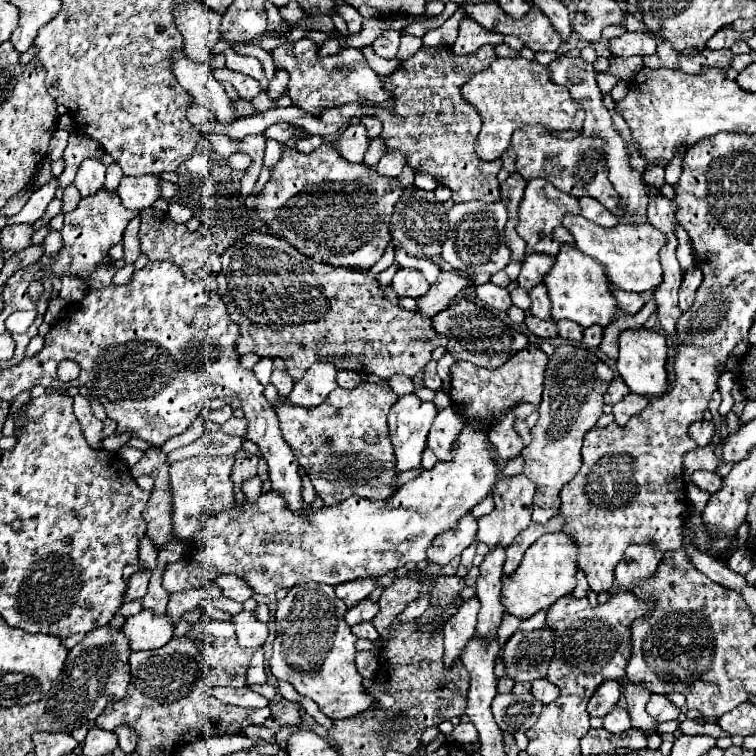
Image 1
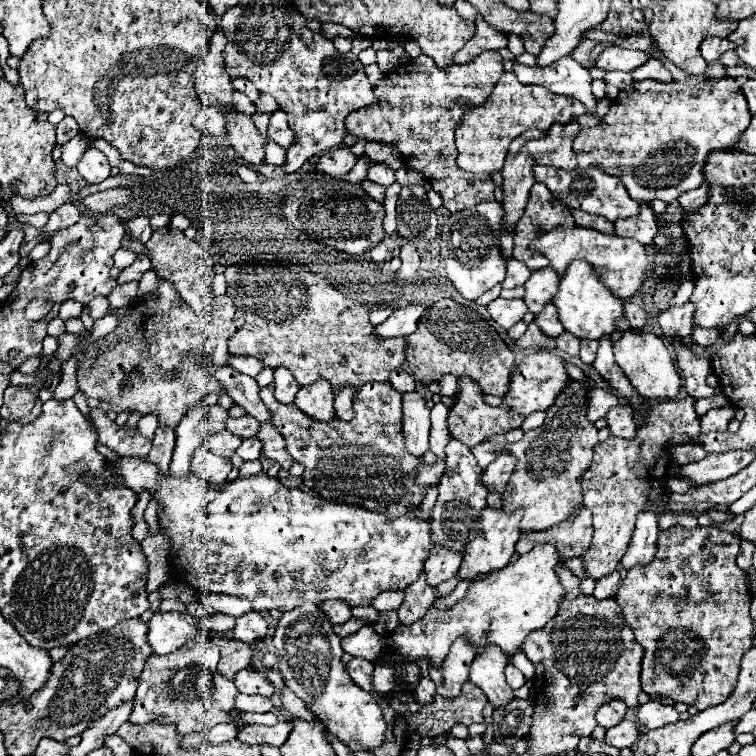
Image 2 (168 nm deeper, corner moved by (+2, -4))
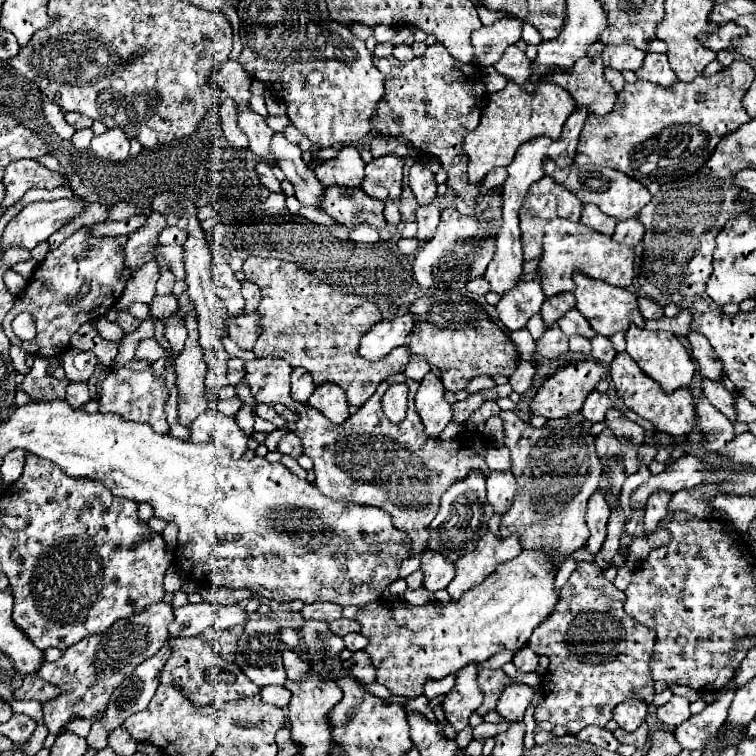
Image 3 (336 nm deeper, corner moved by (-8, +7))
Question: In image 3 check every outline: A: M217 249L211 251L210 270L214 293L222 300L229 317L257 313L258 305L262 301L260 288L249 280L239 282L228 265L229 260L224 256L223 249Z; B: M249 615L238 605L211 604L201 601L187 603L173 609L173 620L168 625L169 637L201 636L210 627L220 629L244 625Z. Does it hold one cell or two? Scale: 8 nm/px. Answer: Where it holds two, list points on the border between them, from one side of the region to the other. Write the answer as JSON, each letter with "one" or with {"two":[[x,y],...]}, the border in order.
{"A":{"two":[[241,282],[240,295],[243,298],[244,304],[240,313]]},"B":"one"}

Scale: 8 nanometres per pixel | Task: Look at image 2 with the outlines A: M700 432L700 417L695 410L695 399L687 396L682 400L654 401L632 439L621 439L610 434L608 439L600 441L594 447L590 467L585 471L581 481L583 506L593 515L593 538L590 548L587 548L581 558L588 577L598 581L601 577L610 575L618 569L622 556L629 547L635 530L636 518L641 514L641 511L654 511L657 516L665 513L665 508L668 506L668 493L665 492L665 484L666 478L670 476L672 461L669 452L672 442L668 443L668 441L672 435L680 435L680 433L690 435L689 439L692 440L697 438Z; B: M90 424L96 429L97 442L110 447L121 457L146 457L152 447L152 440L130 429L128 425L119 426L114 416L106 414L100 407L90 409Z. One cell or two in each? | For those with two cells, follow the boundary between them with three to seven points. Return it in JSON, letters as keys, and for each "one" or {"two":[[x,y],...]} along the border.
{"A":"one","B":"one"}

